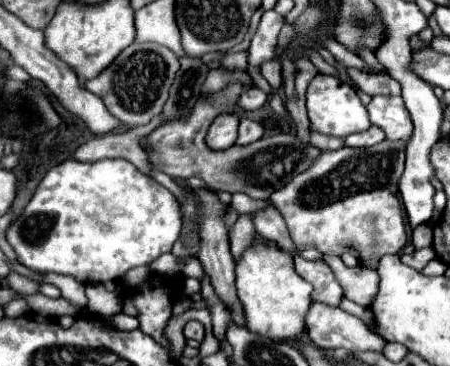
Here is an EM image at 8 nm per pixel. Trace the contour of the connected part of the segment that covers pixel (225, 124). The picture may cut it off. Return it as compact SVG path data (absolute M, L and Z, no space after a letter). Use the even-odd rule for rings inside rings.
M219 114L207 132L205 144L211 150L231 148L237 140L237 126L239 126L239 118L235 114Z

